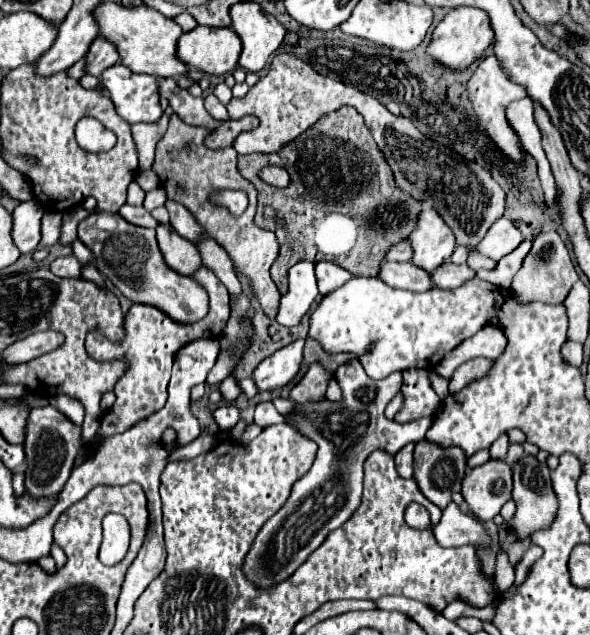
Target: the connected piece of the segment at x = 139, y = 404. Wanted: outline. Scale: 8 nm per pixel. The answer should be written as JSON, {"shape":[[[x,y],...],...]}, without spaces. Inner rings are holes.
{"shape":[[[202,265],[196,273],[192,273],[192,279],[200,285],[204,285],[208,299],[210,299],[210,309],[208,315],[200,321],[194,323],[178,323],[170,319],[164,311],[160,311],[154,305],[142,305],[134,303],[126,315],[126,337],[120,343],[110,343],[98,333],[90,333],[86,339],[86,351],[92,359],[96,361],[114,361],[114,359],[126,359],[128,369],[124,375],[118,379],[114,393],[116,400],[112,409],[102,417],[98,437],[106,437],[112,433],[122,433],[130,429],[138,419],[148,417],[150,413],[156,413],[158,409],[164,407],[168,397],[168,383],[171,377],[172,361],[176,357],[176,351],[180,351],[184,345],[200,339],[200,337],[218,337],[228,323],[230,317],[230,307],[228,307],[228,293],[220,279],[214,275],[212,269]]]}

